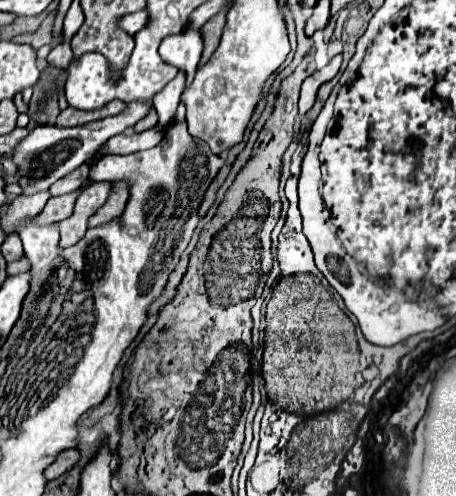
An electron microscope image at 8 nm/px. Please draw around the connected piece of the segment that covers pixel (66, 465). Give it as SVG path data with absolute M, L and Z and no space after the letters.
M78 450L62 452L62 454L58 456L58 460L56 460L44 474L46 474L46 478L50 478L50 480L60 478L60 476L66 474L68 470L72 470L72 468L78 464L78 460L80 460L80 452L78 452Z

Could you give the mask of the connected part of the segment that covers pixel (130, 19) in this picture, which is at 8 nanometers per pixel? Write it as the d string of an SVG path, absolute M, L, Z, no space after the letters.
M140 10L140 12L136 12L136 14L128 14L128 16L124 16L122 18L122 22L120 22L120 26L128 32L128 34L136 34L136 32L140 32L146 24L148 24L148 10Z

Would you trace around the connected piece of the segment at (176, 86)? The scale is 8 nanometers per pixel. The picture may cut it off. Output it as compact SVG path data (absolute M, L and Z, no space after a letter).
M180 70L176 74L174 80L170 80L154 98L152 104L158 114L158 124L167 126L174 120L178 102L180 102L180 94L186 86L186 72Z

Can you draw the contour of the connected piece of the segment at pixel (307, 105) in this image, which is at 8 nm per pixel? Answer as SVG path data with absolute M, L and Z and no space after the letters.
M342 54L334 56L330 60L328 66L324 66L322 70L314 72L312 76L308 76L302 84L302 90L300 90L300 102L298 102L298 108L300 108L300 116L304 116L312 106L314 106L314 100L316 100L316 94L318 94L318 88L326 82L330 82L338 70L340 70L340 64L342 64Z

